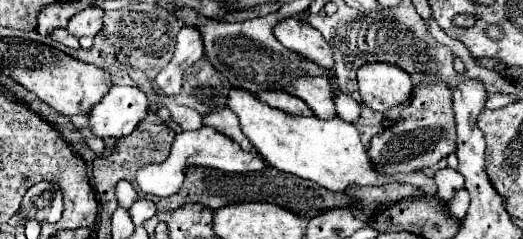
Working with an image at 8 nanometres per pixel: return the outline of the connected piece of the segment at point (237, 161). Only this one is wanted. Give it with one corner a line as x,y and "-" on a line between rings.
200,128
196,132
178,132
172,140
170,156
166,162
160,164
148,164
138,170
136,181
140,190
146,194
154,196
172,196
180,190
186,170
192,166
204,166
204,168
214,168
220,172
252,172
252,170
262,170
264,162
254,154
254,152
244,152
234,140
228,136
212,130
212,128

